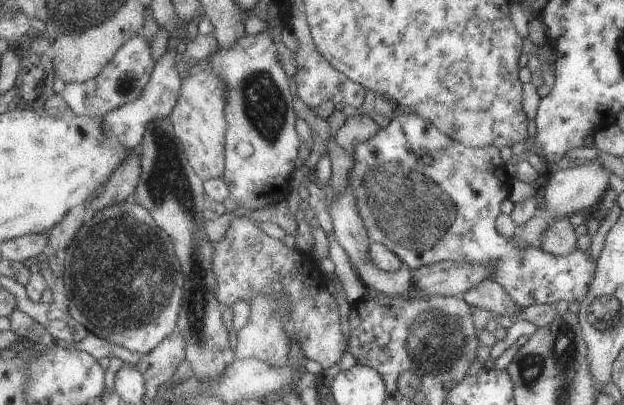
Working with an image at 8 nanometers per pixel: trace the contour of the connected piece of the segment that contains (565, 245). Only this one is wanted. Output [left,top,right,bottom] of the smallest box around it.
[540,216,578,256]

